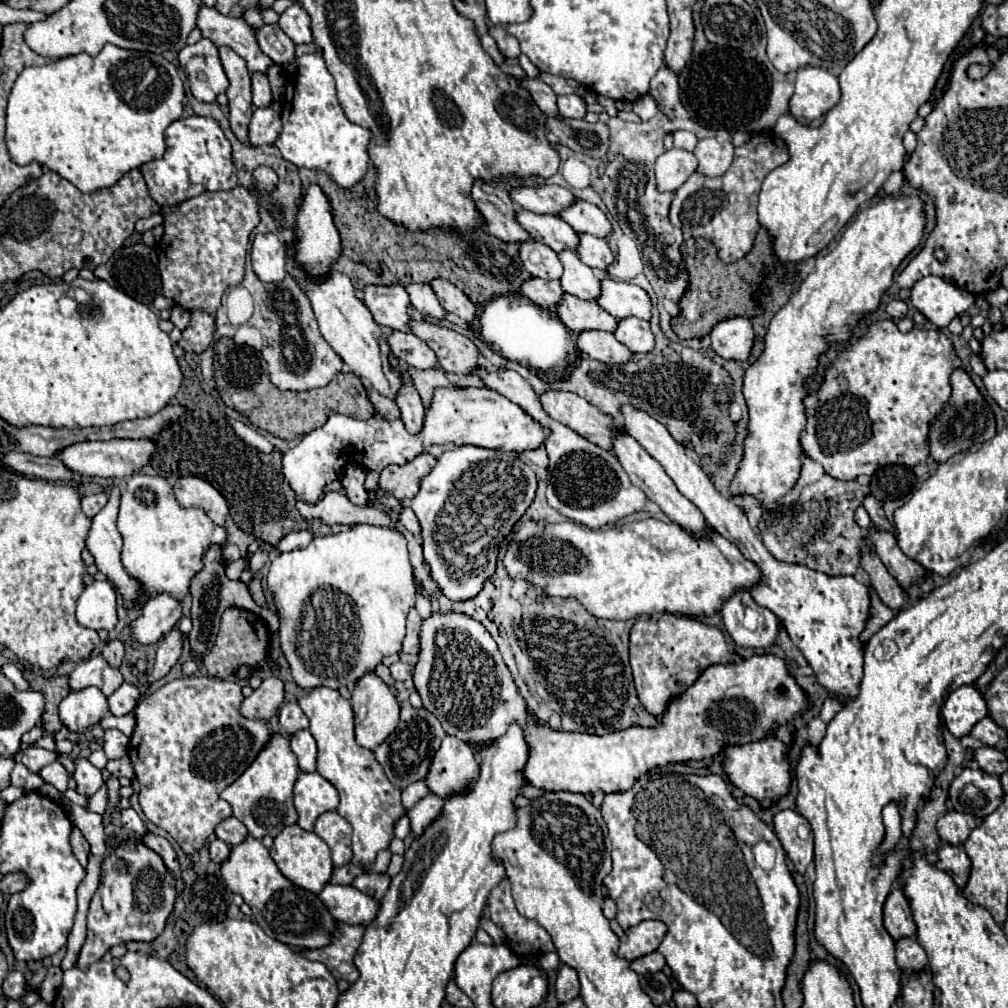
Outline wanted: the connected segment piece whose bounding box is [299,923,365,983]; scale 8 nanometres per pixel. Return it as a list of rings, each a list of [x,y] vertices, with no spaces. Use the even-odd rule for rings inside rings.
[[[339,923],[339,933],[335,933],[335,945],[327,945],[327,949],[303,949],[299,953],[311,961],[325,963],[335,979],[345,979],[349,983],[355,983],[359,971],[353,965],[353,957],[357,953],[363,931],[365,925]]]

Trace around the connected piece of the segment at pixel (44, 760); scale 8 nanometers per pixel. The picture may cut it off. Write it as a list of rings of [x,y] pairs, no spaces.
[[[29,745],[29,747],[23,751],[21,761],[29,767],[29,771],[35,773],[35,769],[53,763],[53,761],[55,761],[55,753],[53,753],[53,751],[47,751],[47,749],[41,749],[41,747],[35,747],[35,745]]]

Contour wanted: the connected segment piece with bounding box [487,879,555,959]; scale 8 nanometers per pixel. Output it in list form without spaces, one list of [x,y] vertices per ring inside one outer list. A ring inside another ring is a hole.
[[[507,879],[491,889],[487,911],[491,921],[503,929],[511,951],[521,959],[539,959],[541,955],[555,951],[549,933],[537,921],[527,921],[523,915],[519,915],[511,899],[511,883]]]

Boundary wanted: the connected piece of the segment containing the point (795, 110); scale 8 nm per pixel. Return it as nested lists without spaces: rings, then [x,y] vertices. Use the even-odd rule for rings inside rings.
[[[803,67],[797,71],[795,93],[789,101],[789,113],[803,125],[825,115],[841,99],[839,81],[821,67]]]

